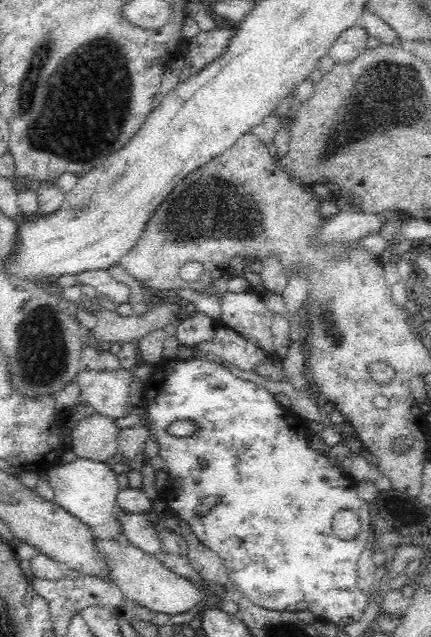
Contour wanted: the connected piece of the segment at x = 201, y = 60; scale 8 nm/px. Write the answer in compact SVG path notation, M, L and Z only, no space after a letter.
M235 27L230 29L214 28L210 31L200 31L195 37L189 40L188 55L185 58L186 64L194 70L202 70L210 65L214 59L218 59L230 38L235 34Z

